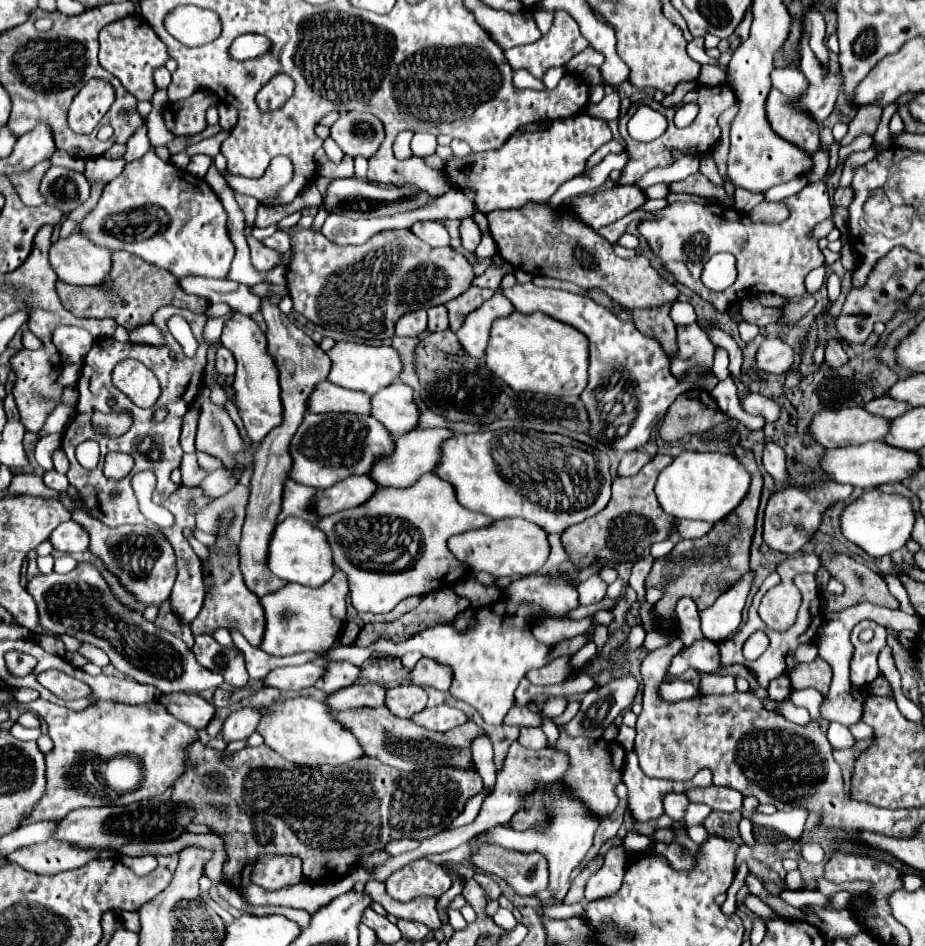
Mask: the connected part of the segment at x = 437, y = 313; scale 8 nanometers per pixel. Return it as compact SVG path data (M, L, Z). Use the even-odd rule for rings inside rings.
M433 306L427 310L429 314L429 330L437 332L437 330L445 330L449 326L447 320L447 308L445 306Z

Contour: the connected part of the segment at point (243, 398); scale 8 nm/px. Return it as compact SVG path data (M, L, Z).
M235 312L223 326L221 344L233 352L237 362L233 388L237 388L237 406L247 436L253 442L261 442L275 426L281 424L281 414L283 414L281 398L279 398L279 370L275 366L275 358L267 350L267 338L253 318Z

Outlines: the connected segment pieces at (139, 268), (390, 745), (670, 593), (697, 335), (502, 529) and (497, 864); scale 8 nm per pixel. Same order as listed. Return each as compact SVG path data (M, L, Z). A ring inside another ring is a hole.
M129 252L113 254L113 288L115 290L107 294L103 292L103 288L77 288L61 280L57 282L57 294L61 298L61 304L69 312L73 312L79 318L115 318L115 322L121 324L123 328L149 324L149 316L153 316L153 312L165 304L189 308L195 314L203 314L205 308L209 306L205 298L183 292L179 280L171 272L155 264L149 264Z
M353 708L353 712L333 712L333 716L337 716L337 720L341 720L361 740L367 756L405 772L435 766L475 768L471 742L479 736L487 736L485 730L479 728L475 722L465 722L447 732L433 732L417 726L413 720L401 720L399 716L393 716L387 708Z
M729 430L729 442L735 452L735 456L741 460L741 464L747 468L751 474L751 488L745 496L745 500L737 506L737 512L733 516L727 516L721 520L721 524L715 524L715 528L697 540L679 540L675 548L661 560L653 562L653 570L645 580L645 586L651 588L661 588L663 596L661 600L653 606L651 616L655 622L655 628L661 632L675 632L677 630L677 616L675 616L675 604L679 598L689 596L697 604L697 610L703 612L709 608L723 592L727 592L747 570L749 570L749 548L755 532L755 518L757 518L757 508L761 500L761 488L763 488L763 478L761 472L755 464L753 452L741 448L737 444L737 434Z
M697 323L678 326L676 331L679 352L677 356L673 356L673 362L671 362L673 376L677 380L685 380L689 368L701 368L697 388L711 392L713 386L719 382L711 372L715 344L709 340L709 336Z
M521 518L513 520L497 520L489 528L469 530L457 534L449 540L449 550L469 564L471 572L489 572L493 576L527 576L541 570L549 556L549 540L547 532L537 524Z
M479 846L471 862L499 878L503 878L519 896L535 896L549 884L547 860L541 854L525 854L501 846Z

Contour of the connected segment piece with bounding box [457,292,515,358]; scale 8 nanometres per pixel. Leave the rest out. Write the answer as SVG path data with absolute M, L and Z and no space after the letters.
M495 292L493 298L487 300L477 312L471 312L465 318L465 324L461 326L461 330L457 330L457 336L465 352L469 352L475 358L483 358L485 348L489 344L491 324L497 318L509 316L513 312L515 312L513 304L505 296L501 296L501 292Z

